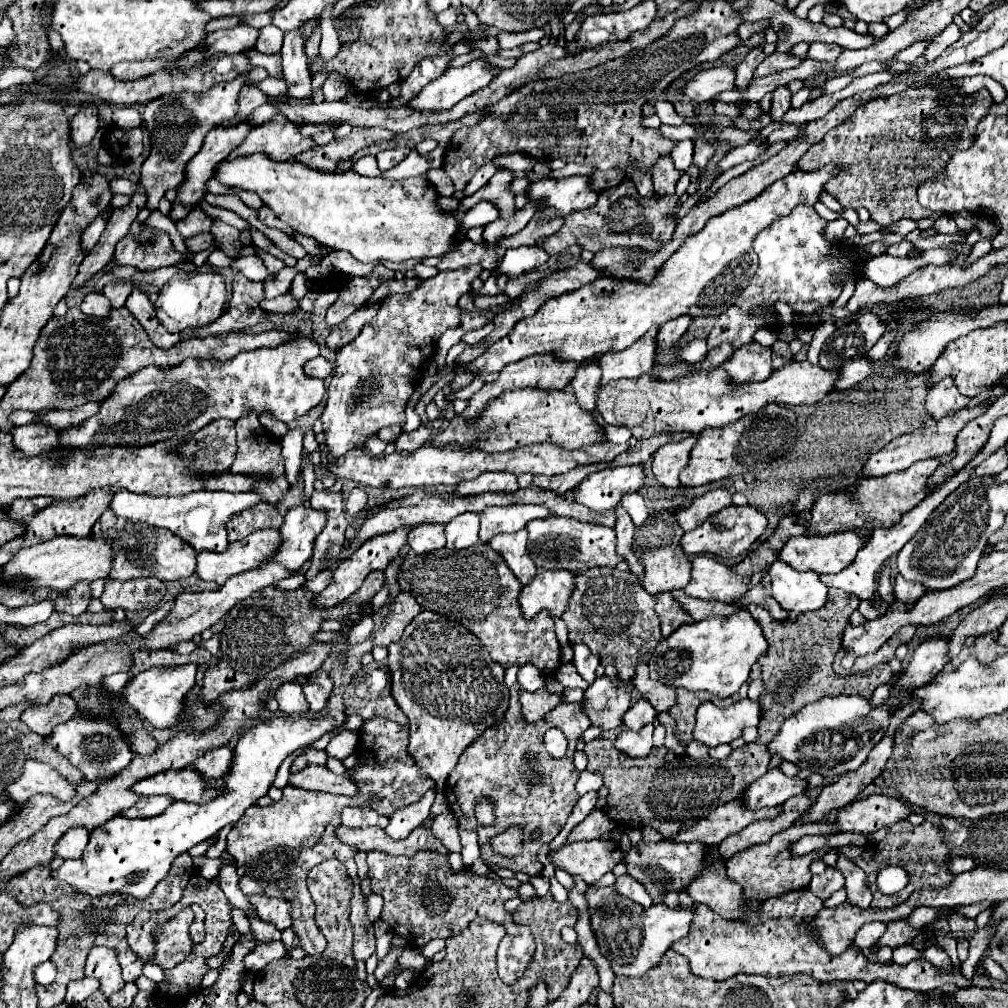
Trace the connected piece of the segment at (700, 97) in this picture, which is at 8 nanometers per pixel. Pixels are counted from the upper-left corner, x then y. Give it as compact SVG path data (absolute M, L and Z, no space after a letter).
M729 66L719 68L705 68L699 70L691 80L687 80L681 88L689 100L697 104L707 104L715 98L715 94L723 90L731 90L735 86L735 70Z

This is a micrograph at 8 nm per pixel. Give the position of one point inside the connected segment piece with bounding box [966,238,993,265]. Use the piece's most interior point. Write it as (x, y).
(984, 246)

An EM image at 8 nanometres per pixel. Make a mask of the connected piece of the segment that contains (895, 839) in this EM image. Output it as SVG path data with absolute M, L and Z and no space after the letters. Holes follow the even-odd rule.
M901 820L901 822L897 822L897 826L891 826L889 834L881 842L869 844L867 850L859 858L855 858L855 864L867 874L869 888L873 892L871 906L873 908L891 908L891 906L897 906L897 904L905 902L909 898L909 894L915 892L915 890L921 890L925 886L945 886L945 884L949 884L949 880L953 876L945 868L947 860L949 860L949 852L947 852L947 846L943 842L941 830L933 828L933 824L929 824L929 822L923 822L921 826L913 826L907 820ZM889 864L901 866L901 868L905 868L909 872L909 884L899 894L893 894L893 896L881 894L877 890L877 884L875 884L877 872L881 868L889 866Z

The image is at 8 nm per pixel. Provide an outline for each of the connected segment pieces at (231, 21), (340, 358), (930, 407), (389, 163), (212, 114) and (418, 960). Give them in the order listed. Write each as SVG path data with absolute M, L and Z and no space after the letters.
M233 16L233 18L215 18L211 20L211 24L205 28L207 34L215 32L215 30L223 30L223 28L231 28L231 26L237 26L241 24L241 18L239 16Z
M481 264L465 266L459 270L443 270L429 280L421 280L417 290L409 294L393 294L385 298L381 302L377 316L363 326L361 334L353 342L349 342L349 346L337 350L335 372L327 390L327 404L321 414L325 446L329 446L329 454L333 454L333 458L339 458L347 450L359 446L359 442L365 442L369 436L377 434L383 426L405 422L403 410L407 398L413 394L413 384L419 382L427 358L435 354L439 336L447 328L459 324L461 312L457 310L457 300L471 290L471 282L479 278L481 272L483 272Z
M943 378L941 382L937 382L937 386L929 388L925 408L933 418L939 420L949 412L965 408L967 404L969 404L969 398L957 390L957 384L953 382L953 378Z
M397 147L385 150L385 152L379 152L379 154L377 154L379 168L381 168L381 170L389 170L393 168L393 166L403 161L409 155L410 151L409 148Z
M253 68L251 72L241 74L233 82L219 82L213 90L203 94L167 94L165 98L155 98L143 108L143 120L151 136L151 154L141 166L139 186L147 190L147 208L157 208L163 194L171 188L179 188L185 182L187 162L201 150L203 138L207 132L227 120L233 120L237 114L237 94L247 82L263 82L267 78L265 68Z
M407 948L407 950L403 952L399 964L401 964L403 970L405 970L405 968L413 968L413 970L417 970L417 972L423 972L423 970L429 968L431 964L433 964L433 961L427 960L427 958L421 956L421 954L415 954L411 948Z

